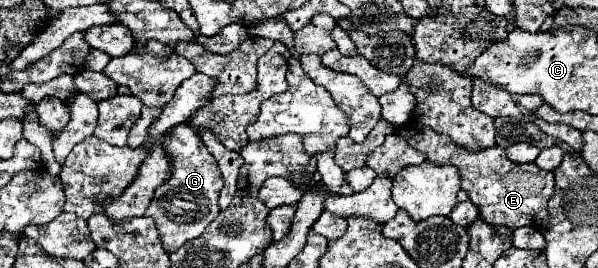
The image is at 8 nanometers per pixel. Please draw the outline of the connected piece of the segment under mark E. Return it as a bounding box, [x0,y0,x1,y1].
[400,122,554,230]

